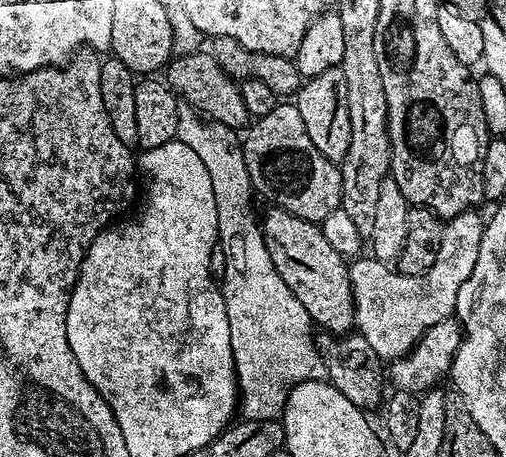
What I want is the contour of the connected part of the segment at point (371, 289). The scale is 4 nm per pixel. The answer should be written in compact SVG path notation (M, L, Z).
M471 208L445 223L436 264L422 274L403 274L373 256L358 256L349 263L354 289L354 325L383 360L407 354L432 324L440 324L440 320L455 313L460 284L472 276L476 256L480 256L484 218L478 212Z

